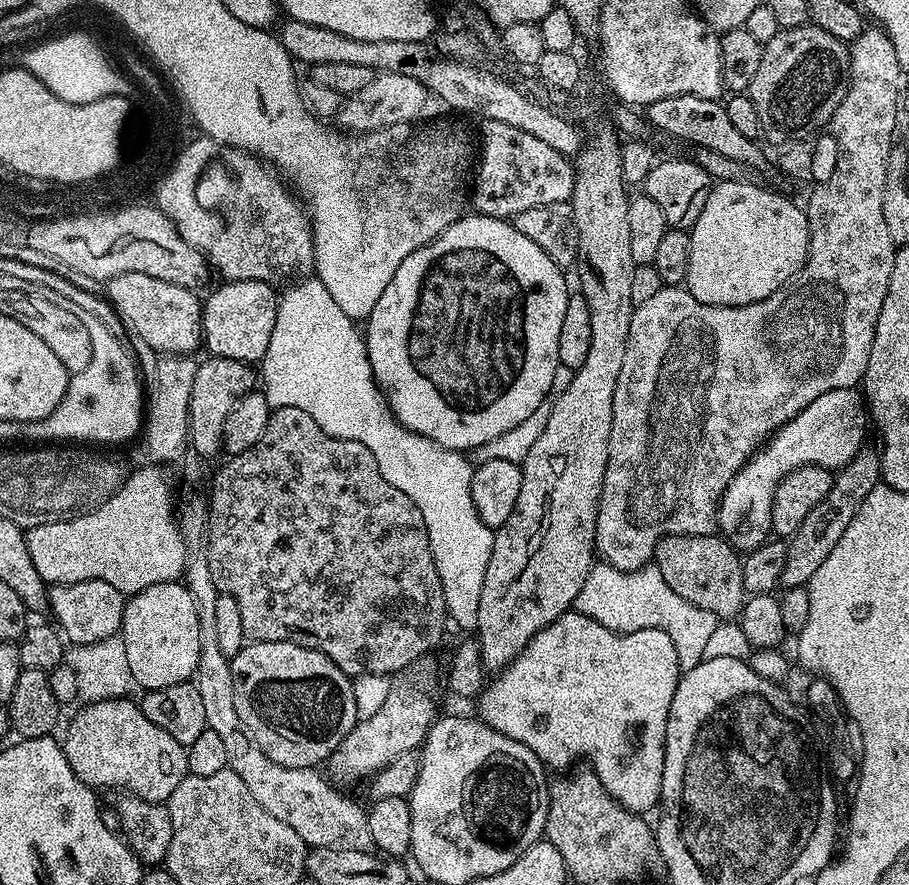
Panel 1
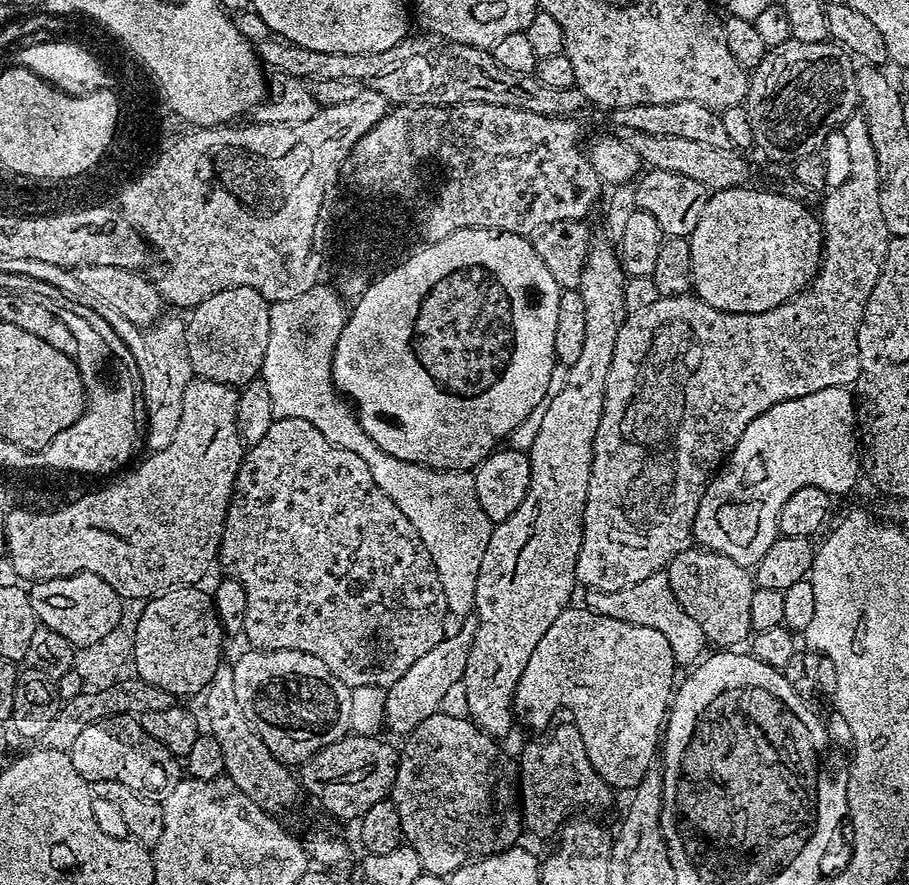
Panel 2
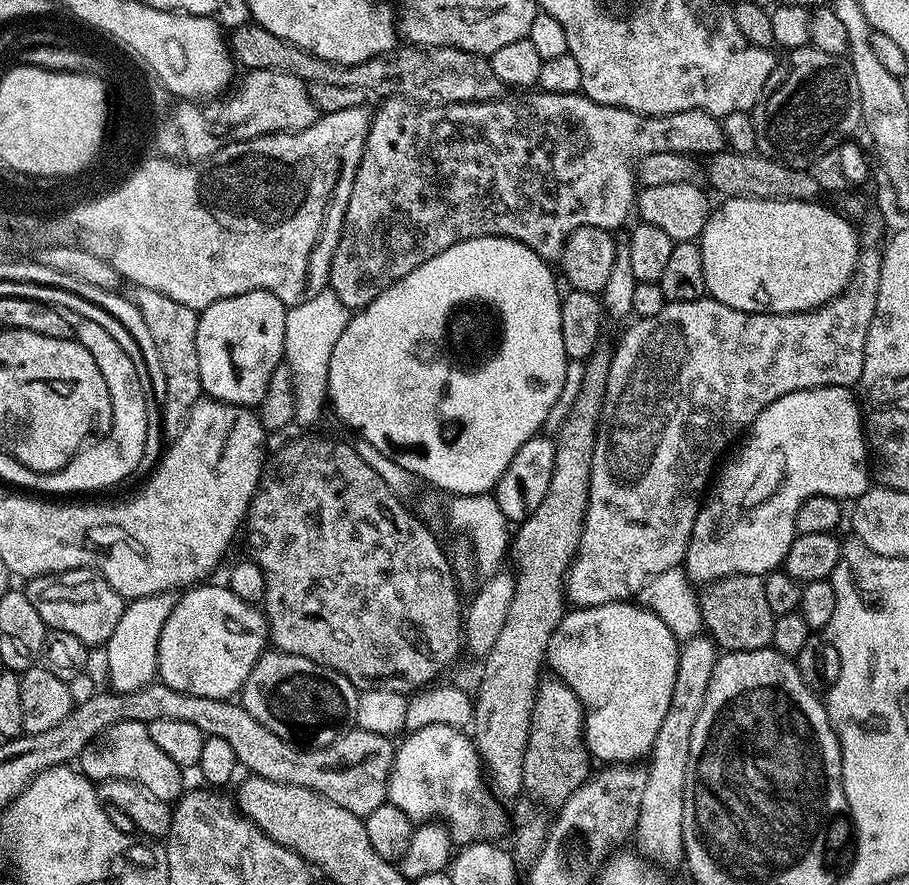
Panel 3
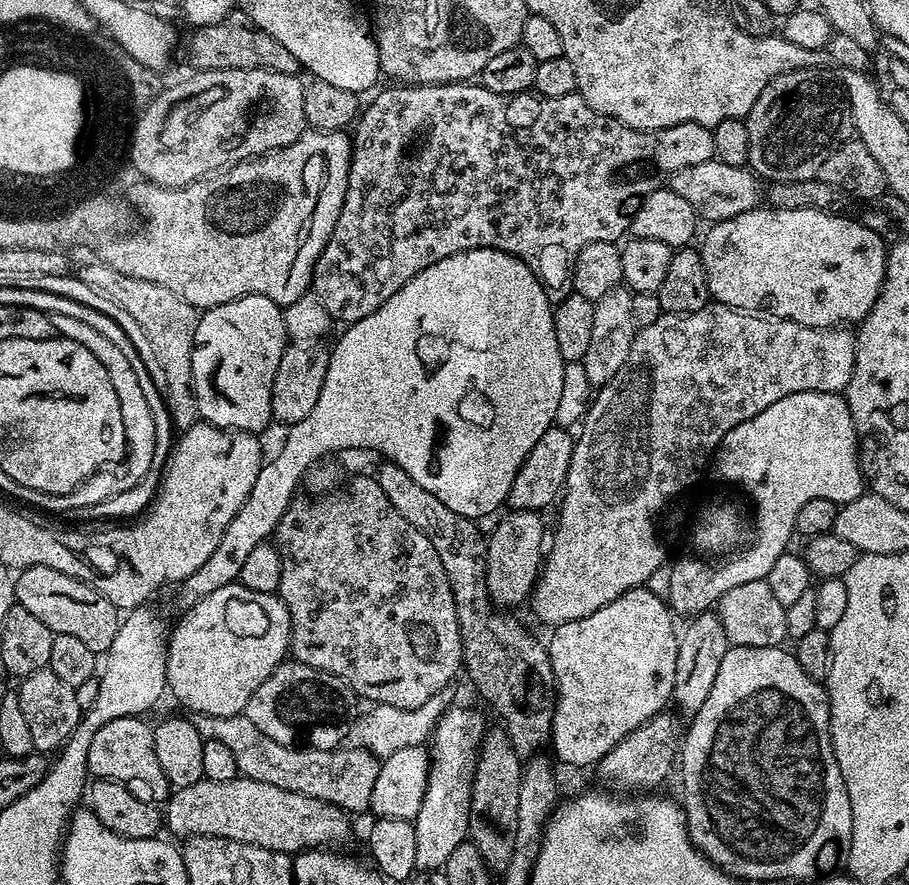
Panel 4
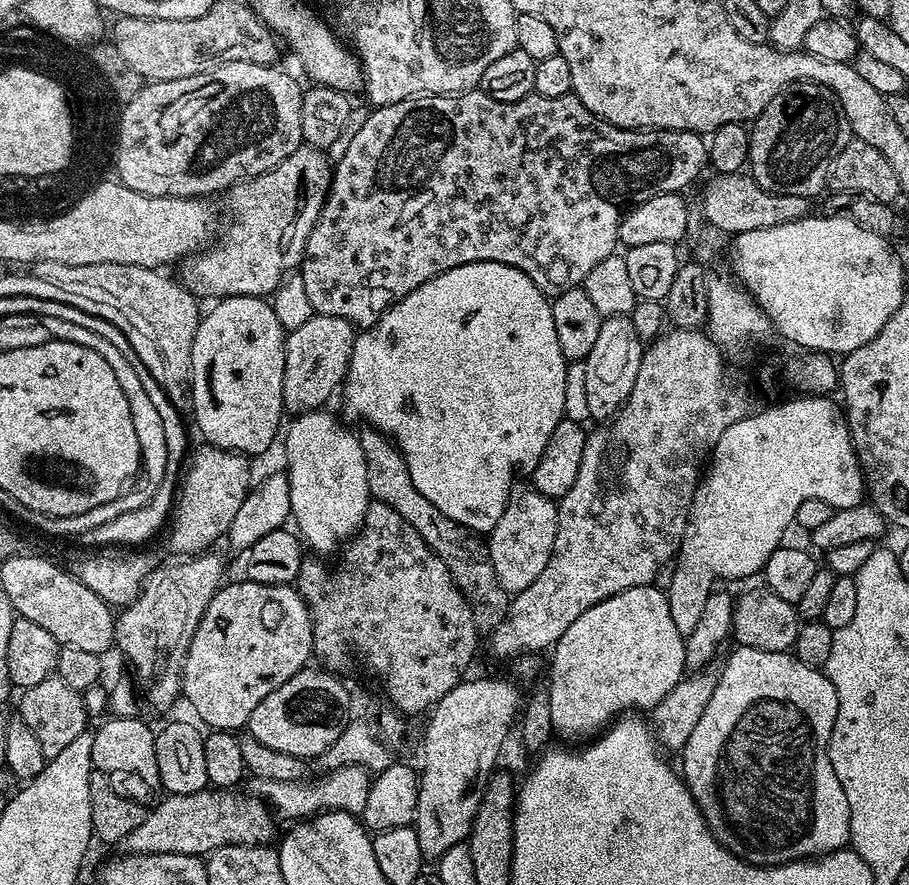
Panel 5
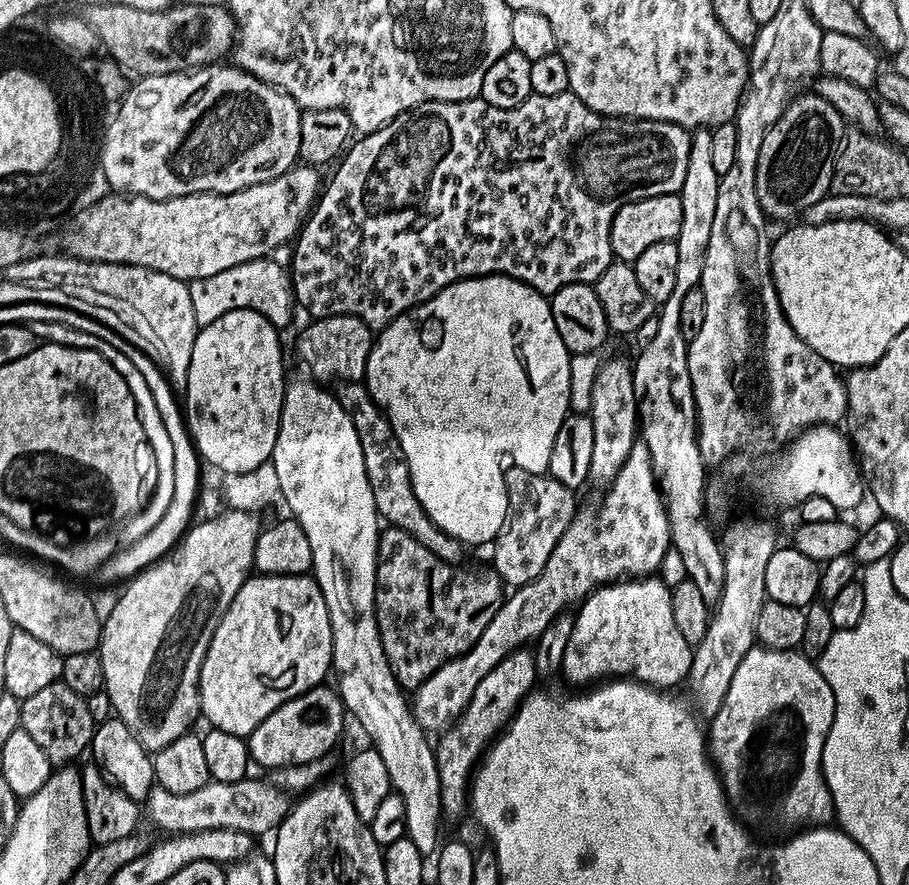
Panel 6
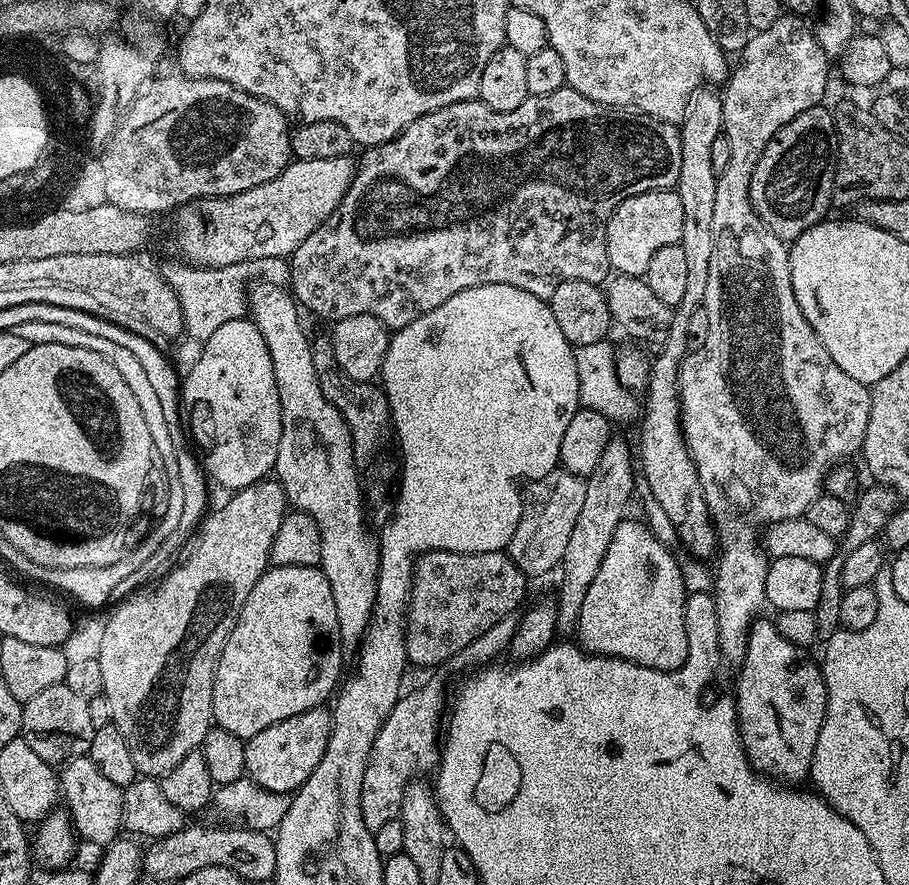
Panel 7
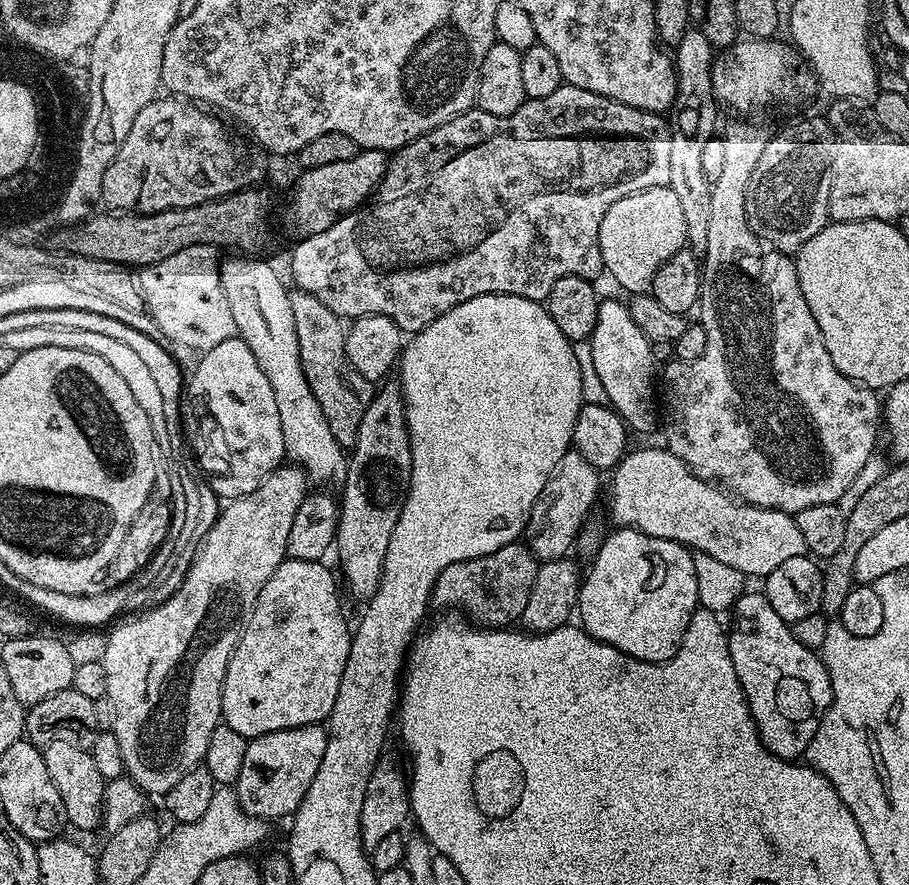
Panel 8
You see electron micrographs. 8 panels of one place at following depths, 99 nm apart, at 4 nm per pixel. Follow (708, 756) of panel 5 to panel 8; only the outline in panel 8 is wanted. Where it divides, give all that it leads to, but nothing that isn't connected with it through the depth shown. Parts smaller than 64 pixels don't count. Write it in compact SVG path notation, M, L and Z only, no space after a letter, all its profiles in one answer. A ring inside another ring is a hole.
M745 591L737 598L736 607L731 609L731 616L731 631L728 634L730 658L734 662L734 674L738 674L738 682L748 700L760 740L766 750L770 750L778 758L795 761L803 757L804 751L810 746L832 701L832 687L826 666L813 649L802 646L802 642L794 638L789 621L780 617L774 606L770 606L763 591Z

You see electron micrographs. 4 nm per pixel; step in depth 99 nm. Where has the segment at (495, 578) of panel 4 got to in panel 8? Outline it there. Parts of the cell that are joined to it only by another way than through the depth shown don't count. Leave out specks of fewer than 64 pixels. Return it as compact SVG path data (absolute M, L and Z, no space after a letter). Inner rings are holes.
M574 450L562 454L560 465L553 472L552 479L546 482L542 494L538 494L538 502L534 502L528 519L526 543L537 561L559 560L573 551L576 538L585 527L584 519L596 502L596 495L599 492L601 495L600 476L601 473L590 466L582 454Z

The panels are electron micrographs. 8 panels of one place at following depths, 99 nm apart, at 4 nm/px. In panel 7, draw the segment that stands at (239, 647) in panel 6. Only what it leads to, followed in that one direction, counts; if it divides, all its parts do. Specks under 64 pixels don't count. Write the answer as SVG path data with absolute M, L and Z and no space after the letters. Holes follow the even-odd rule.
M319 566L269 567L262 578L258 578L254 590L250 590L250 598L246 598L218 658L212 699L213 721L246 742L254 734L262 734L266 726L282 722L282 718L294 718L294 714L321 707L324 699L328 695L329 699L341 683L340 652L342 645L334 594L330 594L330 582L326 582L323 570Z

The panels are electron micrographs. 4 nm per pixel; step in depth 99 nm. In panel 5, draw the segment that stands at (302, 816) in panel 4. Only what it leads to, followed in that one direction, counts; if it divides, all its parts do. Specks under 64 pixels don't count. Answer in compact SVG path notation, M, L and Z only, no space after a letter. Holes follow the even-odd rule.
M205 790L181 796L165 795L159 802L151 805L142 826L126 834L122 841L123 851L134 856L186 854L204 858L224 844L246 848L271 845L278 836L277 817L264 801L241 792Z

